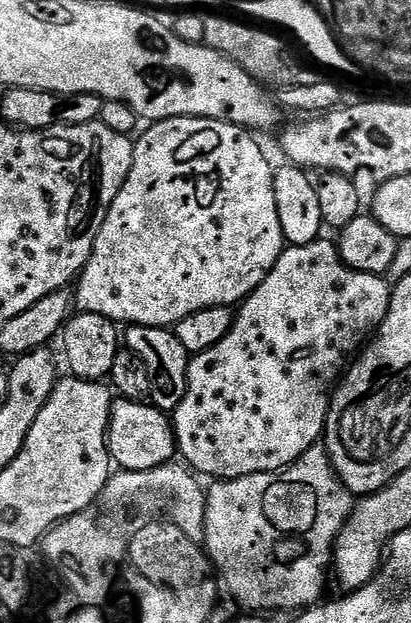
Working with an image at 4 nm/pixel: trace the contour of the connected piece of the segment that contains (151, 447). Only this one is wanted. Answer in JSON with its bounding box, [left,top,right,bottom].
[108,399,177,472]

